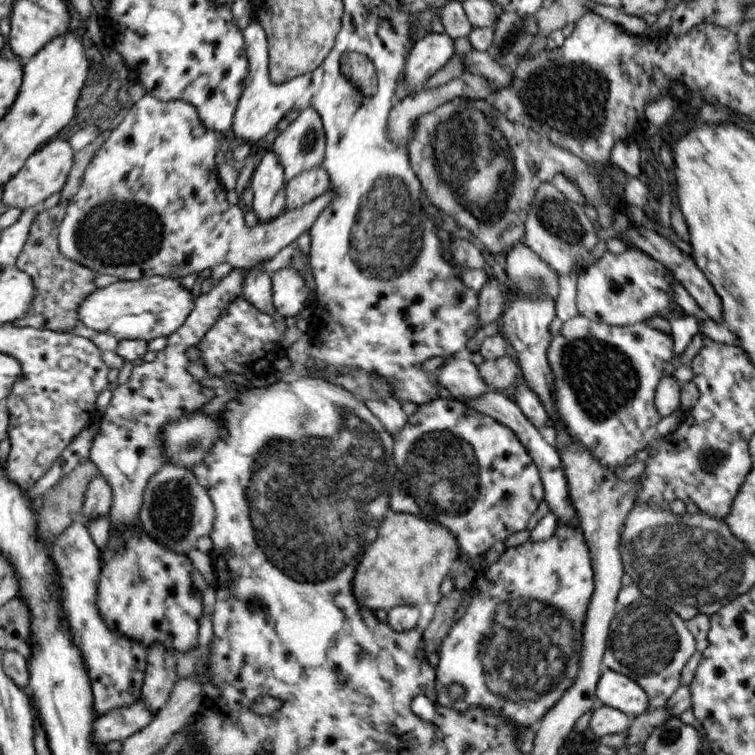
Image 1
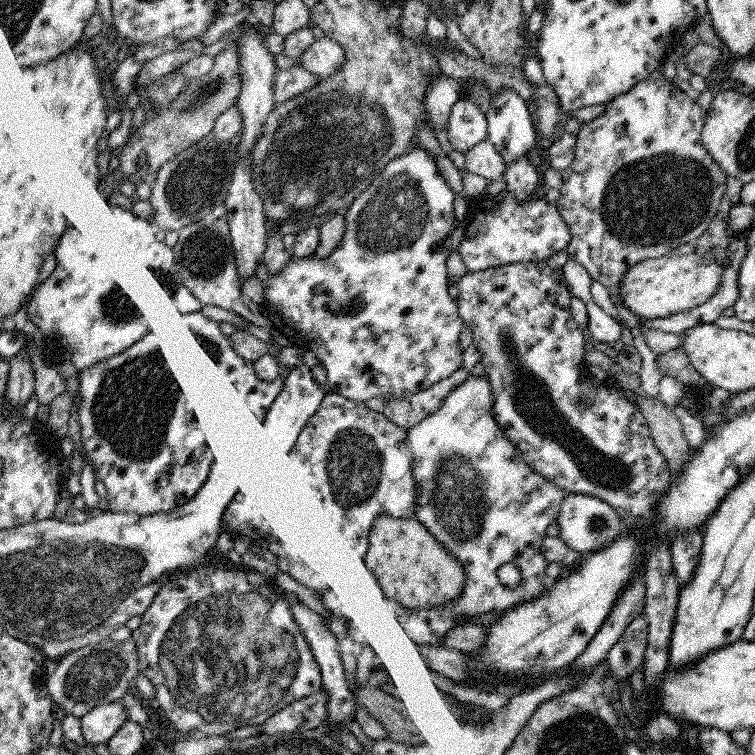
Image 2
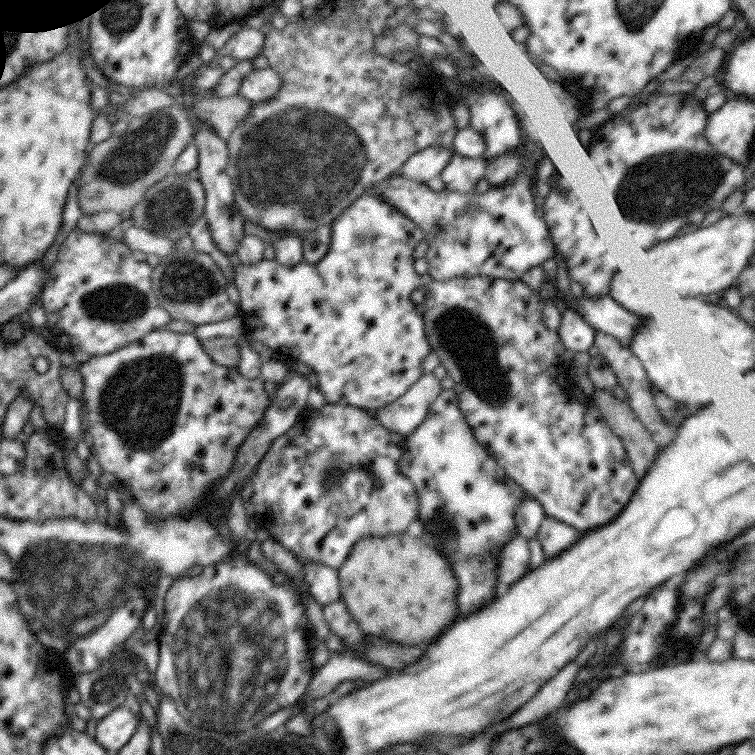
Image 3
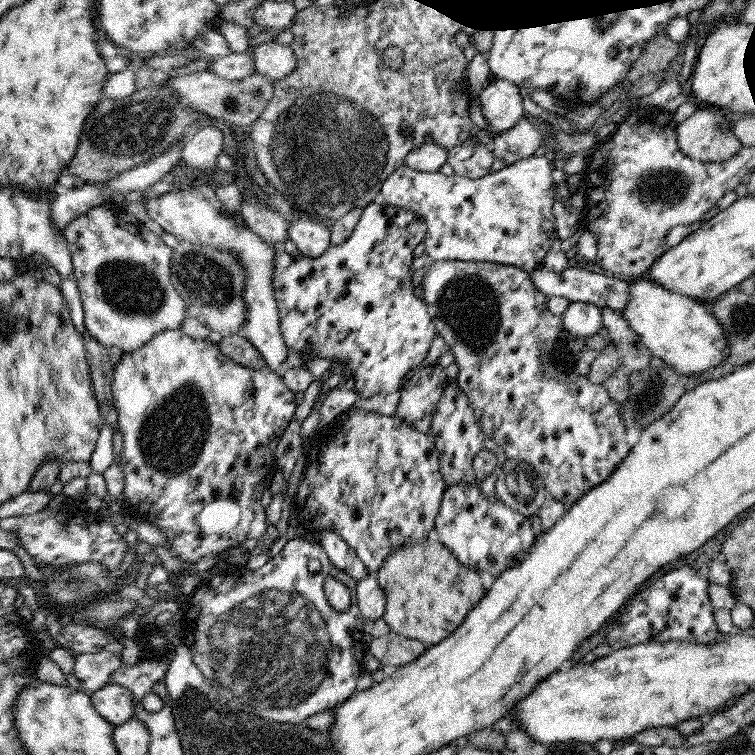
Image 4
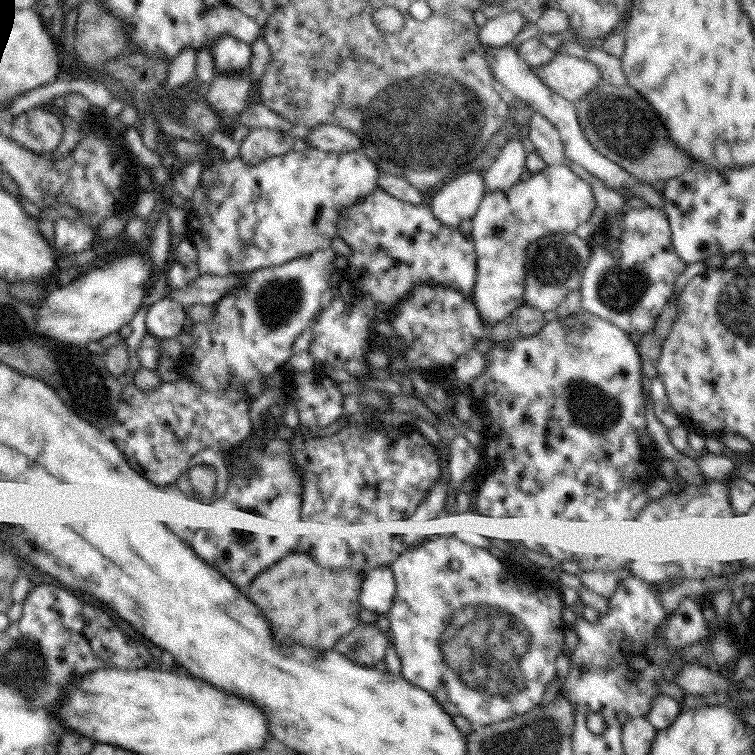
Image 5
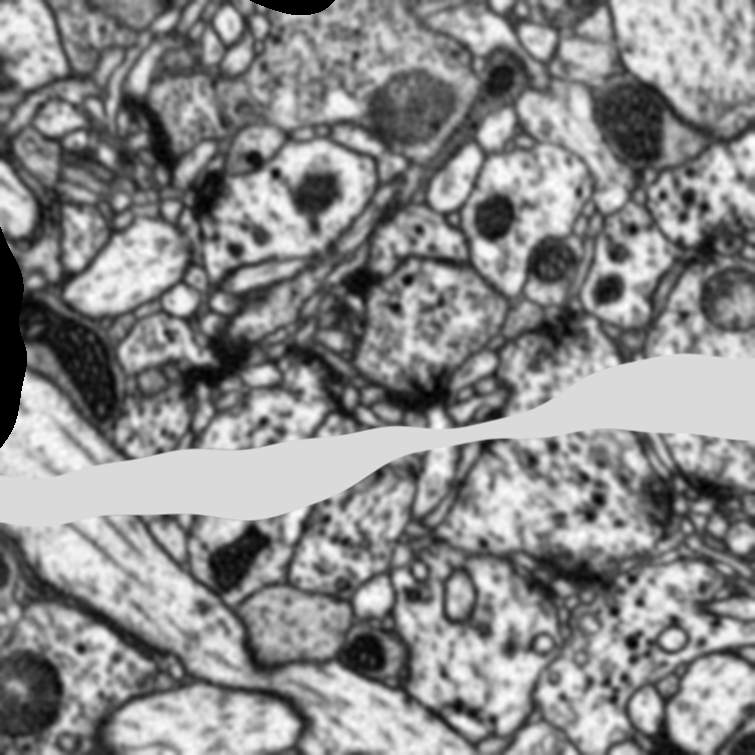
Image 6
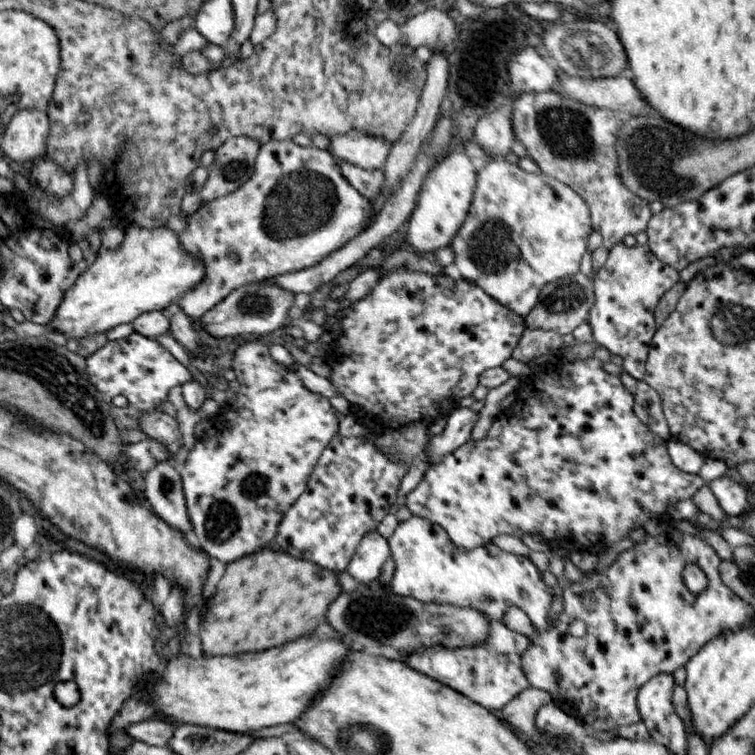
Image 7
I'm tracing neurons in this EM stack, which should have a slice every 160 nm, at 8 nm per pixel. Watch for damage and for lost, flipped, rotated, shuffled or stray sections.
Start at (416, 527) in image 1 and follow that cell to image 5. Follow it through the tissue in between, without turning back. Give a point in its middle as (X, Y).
(304, 604)

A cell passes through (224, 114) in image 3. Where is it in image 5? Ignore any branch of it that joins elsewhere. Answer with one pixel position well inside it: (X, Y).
(572, 78)

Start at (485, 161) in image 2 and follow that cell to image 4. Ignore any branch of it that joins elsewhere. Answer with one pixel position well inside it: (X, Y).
(471, 160)

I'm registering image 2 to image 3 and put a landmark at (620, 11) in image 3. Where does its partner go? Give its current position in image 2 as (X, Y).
(612, 9)

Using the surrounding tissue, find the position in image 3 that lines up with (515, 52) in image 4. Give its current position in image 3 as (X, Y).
(551, 29)

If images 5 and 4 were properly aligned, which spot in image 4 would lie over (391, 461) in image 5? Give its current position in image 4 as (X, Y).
(360, 464)

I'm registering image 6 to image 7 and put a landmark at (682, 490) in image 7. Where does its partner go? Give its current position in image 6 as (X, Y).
(685, 527)

